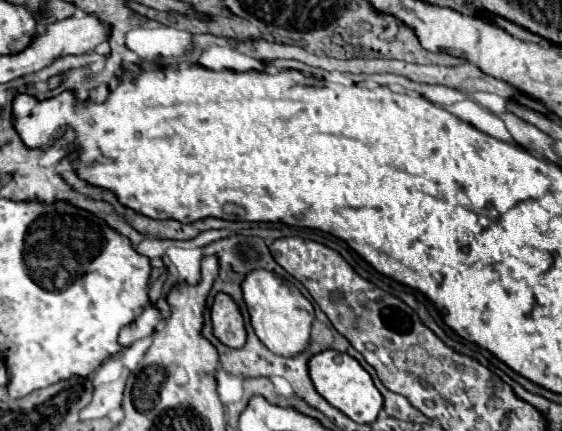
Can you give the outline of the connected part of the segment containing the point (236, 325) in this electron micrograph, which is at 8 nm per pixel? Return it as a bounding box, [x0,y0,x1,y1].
[211,294,245,348]

